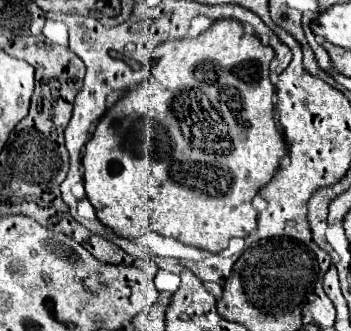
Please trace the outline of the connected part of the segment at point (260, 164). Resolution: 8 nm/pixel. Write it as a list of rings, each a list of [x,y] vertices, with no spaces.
[[[224,18],[216,20],[204,34],[194,40],[174,40],[160,44],[154,50],[154,60],[150,68],[148,80],[144,80],[134,90],[128,90],[124,98],[120,98],[98,122],[92,138],[86,144],[86,152],[82,156],[84,166],[84,184],[86,184],[86,198],[96,208],[96,216],[104,226],[110,226],[118,236],[124,238],[140,238],[146,232],[156,232],[160,236],[170,236],[180,240],[182,244],[196,246],[210,252],[220,252],[228,248],[230,238],[244,238],[256,228],[256,210],[252,208],[252,198],[256,192],[268,184],[280,166],[280,160],[288,152],[288,144],[284,134],[278,132],[274,122],[274,86],[270,82],[270,62],[274,58],[272,46],[264,46],[256,34],[246,34],[244,26],[238,20]]]

